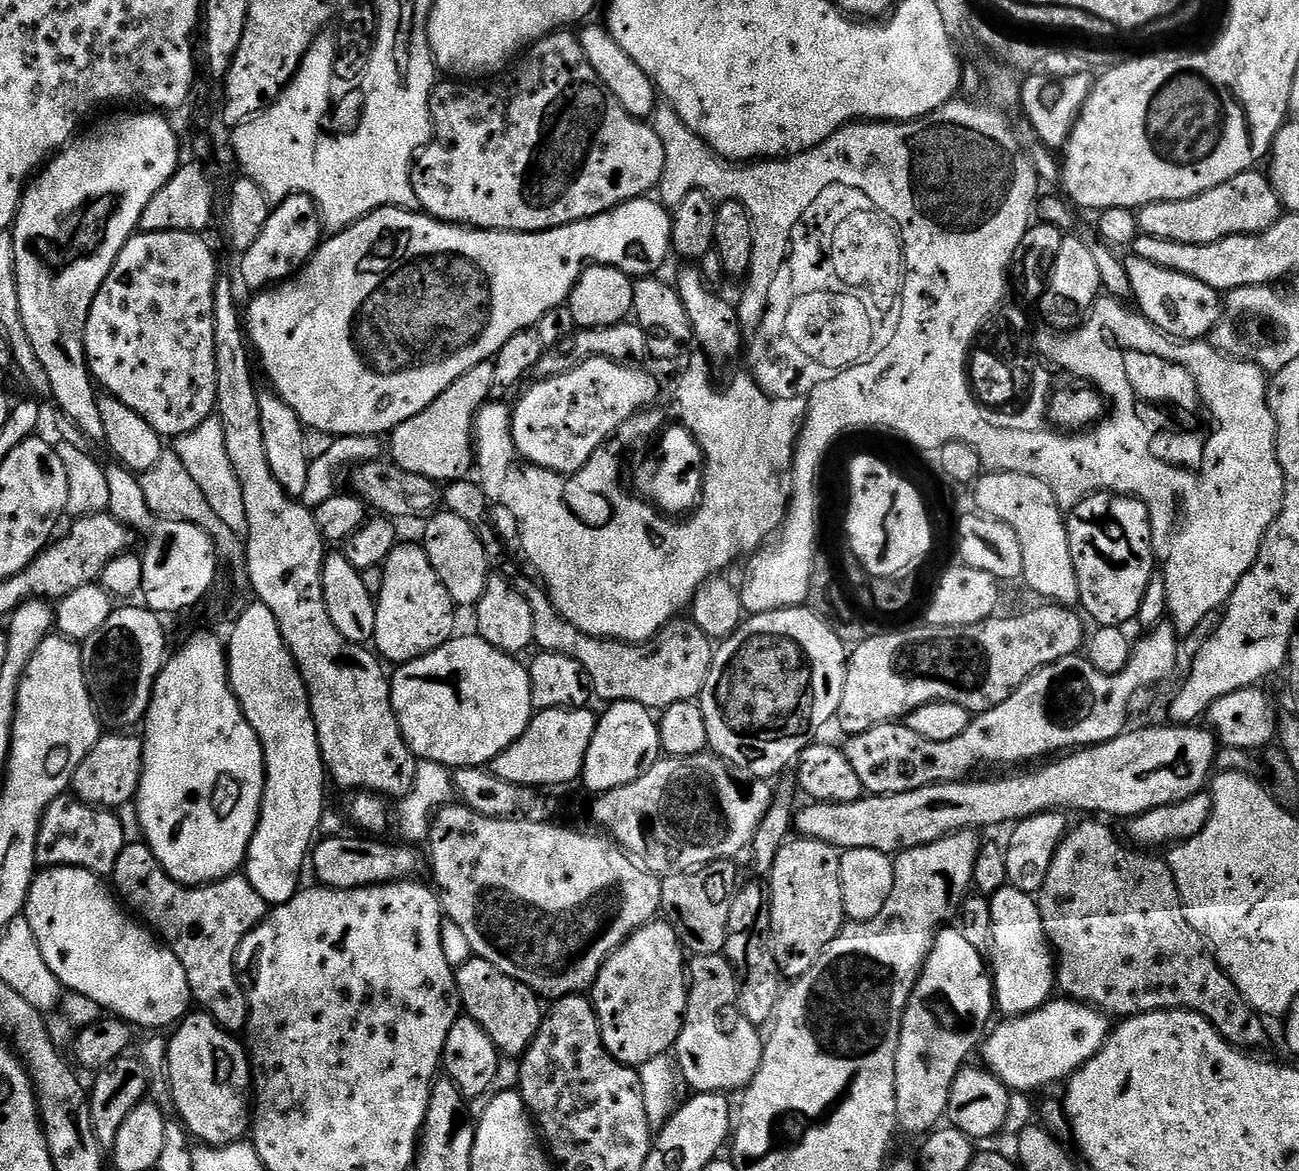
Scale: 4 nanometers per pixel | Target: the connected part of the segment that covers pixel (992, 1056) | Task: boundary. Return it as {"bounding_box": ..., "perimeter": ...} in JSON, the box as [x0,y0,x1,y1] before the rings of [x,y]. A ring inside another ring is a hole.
{"bounding_box":[983,999,1110,1094],"perimeter":[[[1049,999],[1041,1008],[1027,1012],[1024,1016],[1001,1019],[1001,1024],[996,1029],[993,1027],[983,1041],[983,1063],[1013,1093],[1035,1094],[1039,1088],[1048,1088],[1059,1080],[1067,1081],[1087,1060],[1094,1058],[1094,1054],[1098,1054],[1098,1050],[1102,1050],[1108,1040],[1110,1020],[1105,1013],[1090,1004],[1082,1004],[1079,1000],[1056,999]]]}

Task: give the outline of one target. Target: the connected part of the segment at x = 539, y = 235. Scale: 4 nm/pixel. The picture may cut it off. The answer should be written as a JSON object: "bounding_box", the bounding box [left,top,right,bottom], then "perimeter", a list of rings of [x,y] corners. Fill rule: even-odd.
{"bounding_box":[246,198,672,437],"perimeter":[[[656,198],[631,200],[589,220],[579,220],[545,232],[486,232],[459,224],[443,224],[420,210],[408,212],[404,208],[379,208],[346,230],[329,235],[295,276],[271,290],[257,291],[253,295],[256,297],[248,304],[248,310],[246,306],[246,336],[258,361],[259,371],[261,368],[265,378],[272,383],[269,384],[271,391],[294,409],[301,424],[318,432],[329,432],[334,437],[380,436],[391,433],[402,422],[414,418],[414,414],[426,410],[426,406],[430,406],[430,402],[434,402],[434,398],[445,392],[458,377],[466,374],[466,370],[495,358],[514,334],[535,329],[536,323],[550,314],[550,310],[567,305],[568,296],[589,265],[605,264],[633,278],[652,278],[659,273],[656,271],[667,262],[671,252],[672,218],[669,209]]]}

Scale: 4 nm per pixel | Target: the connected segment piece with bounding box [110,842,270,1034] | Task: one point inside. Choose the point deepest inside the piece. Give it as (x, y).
(203, 926)

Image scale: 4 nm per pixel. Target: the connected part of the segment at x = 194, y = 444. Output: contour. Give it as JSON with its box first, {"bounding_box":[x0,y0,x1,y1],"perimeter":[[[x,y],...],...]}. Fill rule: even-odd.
{"bounding_box":[173,417,249,537],"perimeter":[[[217,417],[202,422],[202,426],[179,436],[173,443],[173,451],[182,460],[182,464],[190,473],[192,479],[201,488],[216,515],[228,525],[238,536],[245,537],[249,530],[246,521],[246,508],[243,505],[242,488],[234,474],[233,466],[226,453],[225,434],[222,431],[221,422]],[[175,444],[175,445],[174,445]]]}

